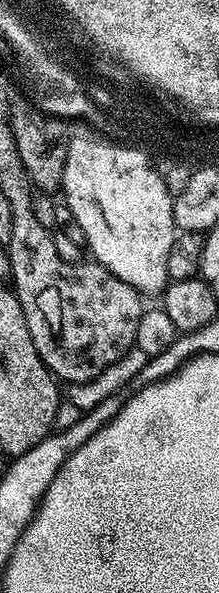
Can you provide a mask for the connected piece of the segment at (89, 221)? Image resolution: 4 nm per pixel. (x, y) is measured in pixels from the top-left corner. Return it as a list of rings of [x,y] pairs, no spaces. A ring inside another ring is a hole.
[[[73,136],[68,142],[63,193],[72,212],[69,213],[71,220],[86,231],[87,252],[92,252],[89,254],[97,263],[144,295],[159,294],[169,284],[166,258],[170,256],[170,247],[174,247],[178,232],[172,210],[174,198],[167,193],[163,176],[148,169],[148,161],[144,161],[140,153],[128,153],[128,149],[116,149],[113,145],[100,145],[100,141],[92,141],[86,136]]]

